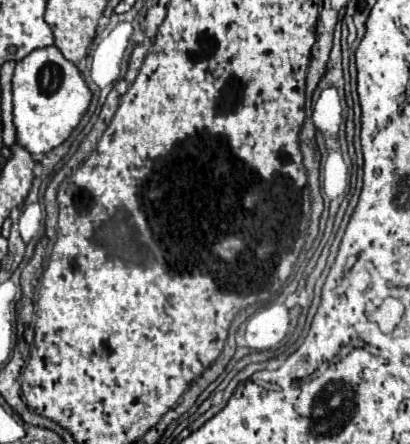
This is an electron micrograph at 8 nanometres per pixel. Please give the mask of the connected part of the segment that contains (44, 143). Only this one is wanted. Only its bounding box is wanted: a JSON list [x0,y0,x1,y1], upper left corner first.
[12,46,92,154]

